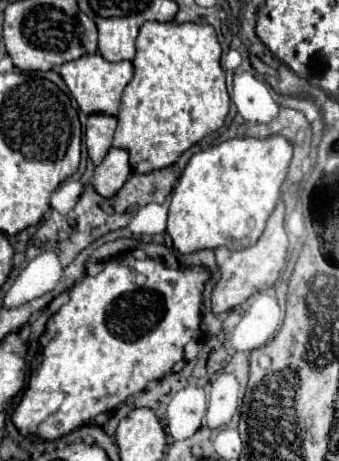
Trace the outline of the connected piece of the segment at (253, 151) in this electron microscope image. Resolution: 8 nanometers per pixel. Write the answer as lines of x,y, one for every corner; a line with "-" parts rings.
271,136
267,140
233,138
213,146
211,150
193,154
169,202
167,234
171,236
173,248
181,254
191,254
197,250
221,246
225,246
227,250
241,250
253,246
263,234
265,222
279,202
281,184
287,176
287,168
291,162
291,150
291,144
283,136

